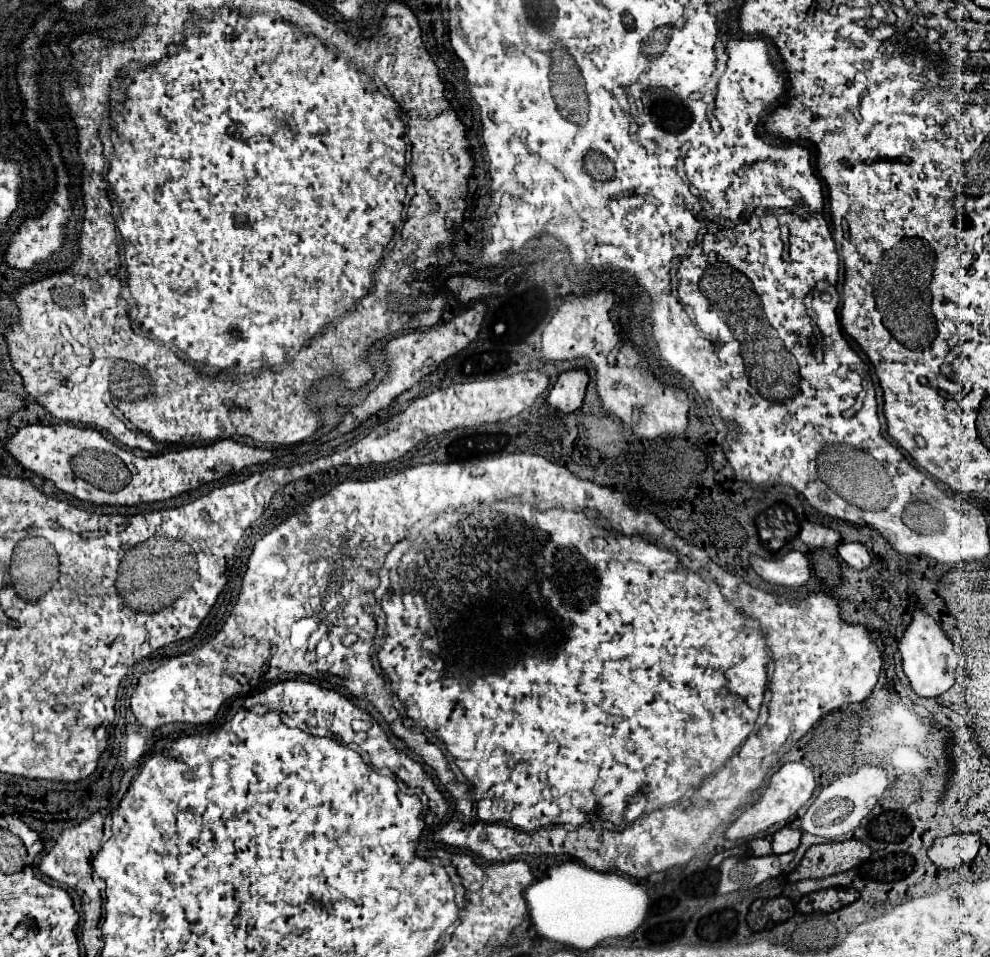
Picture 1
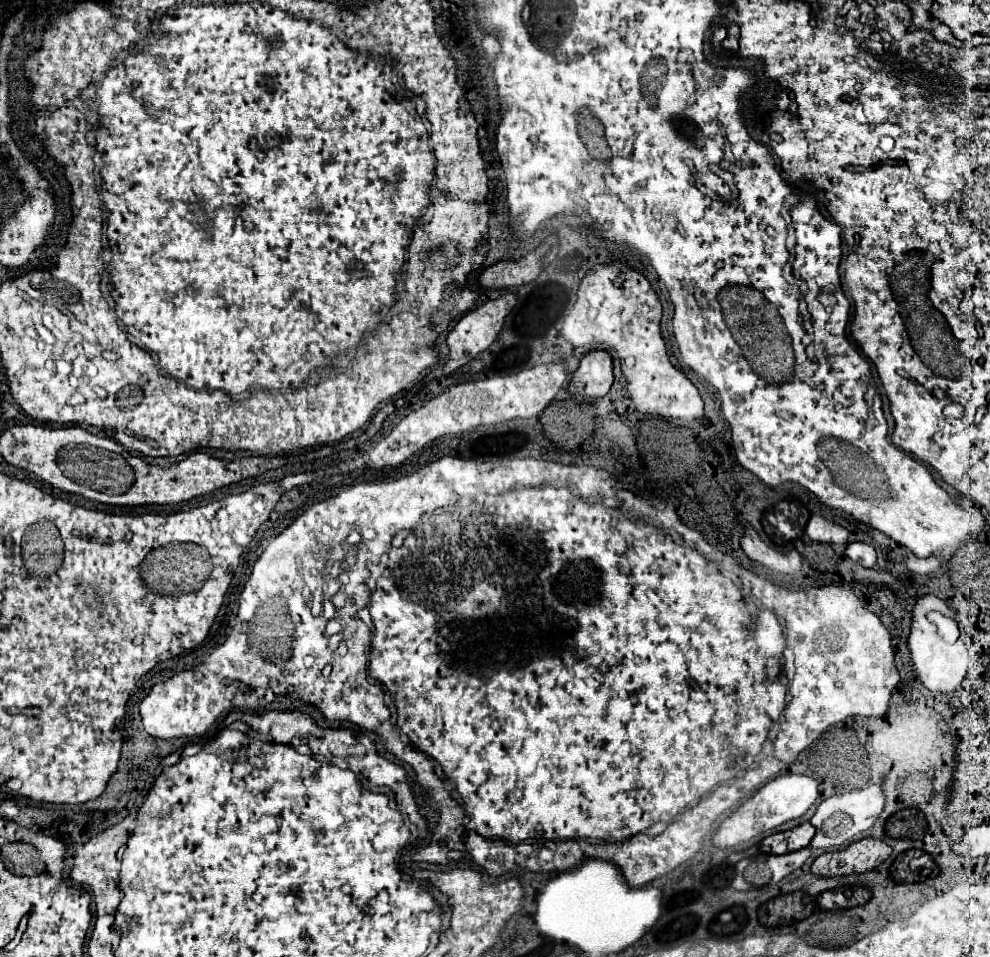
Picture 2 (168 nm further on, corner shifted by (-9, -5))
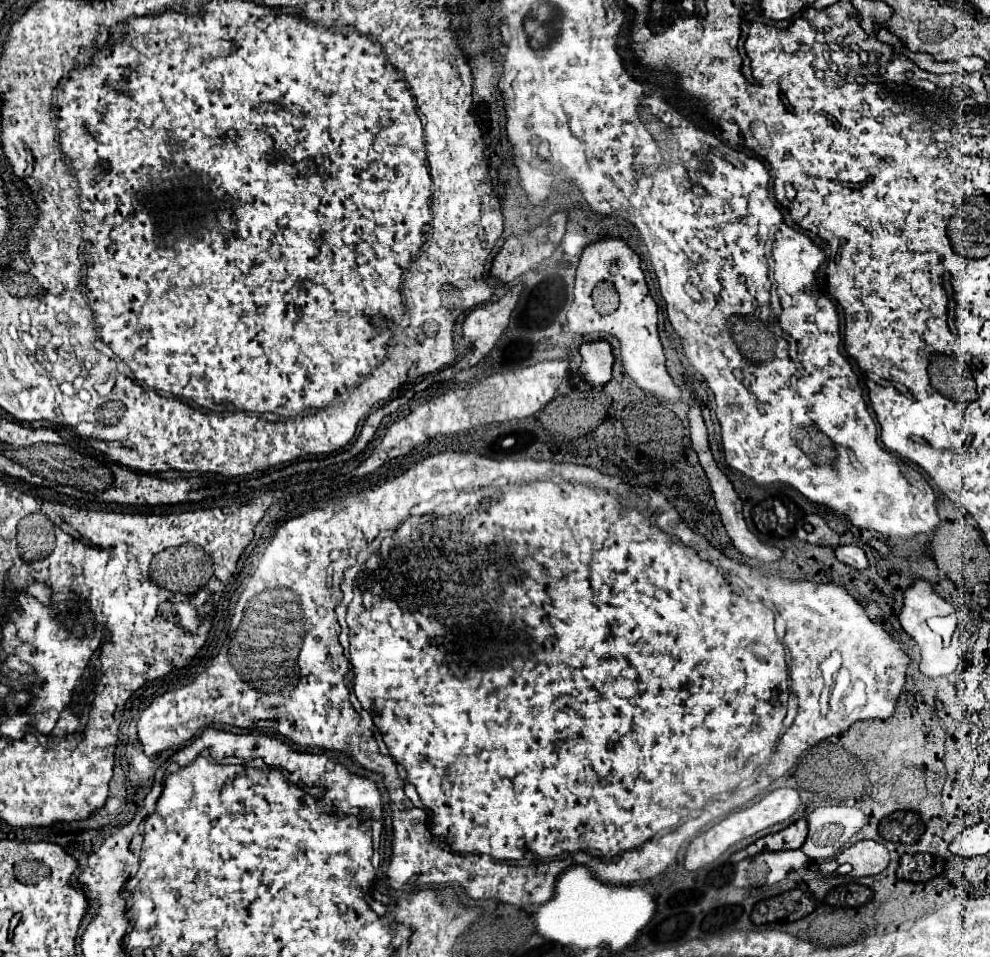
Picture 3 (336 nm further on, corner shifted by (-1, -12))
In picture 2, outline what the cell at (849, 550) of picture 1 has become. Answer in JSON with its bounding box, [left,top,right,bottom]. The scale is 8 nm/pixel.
[846,543,876,567]

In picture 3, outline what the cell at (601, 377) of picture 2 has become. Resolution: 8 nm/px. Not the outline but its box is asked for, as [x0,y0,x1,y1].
[578,340,614,386]

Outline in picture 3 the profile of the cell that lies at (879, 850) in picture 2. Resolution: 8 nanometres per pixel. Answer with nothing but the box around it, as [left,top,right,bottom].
[820,840,888,876]

